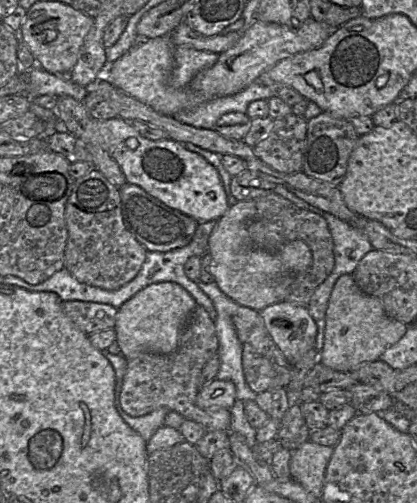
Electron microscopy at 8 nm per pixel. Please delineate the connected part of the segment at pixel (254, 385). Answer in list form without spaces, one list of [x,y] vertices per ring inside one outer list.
[[[240,305],[232,315],[232,322],[242,344],[243,374],[250,389],[261,393],[274,388],[285,388],[292,378],[292,365],[270,338],[259,311]]]

